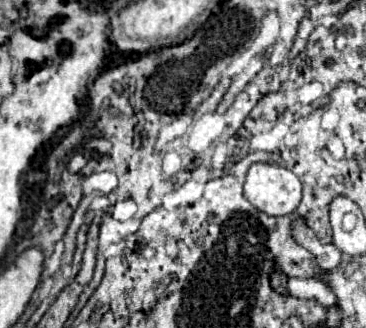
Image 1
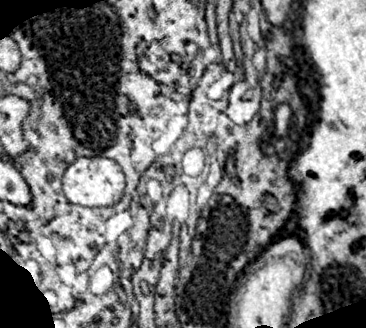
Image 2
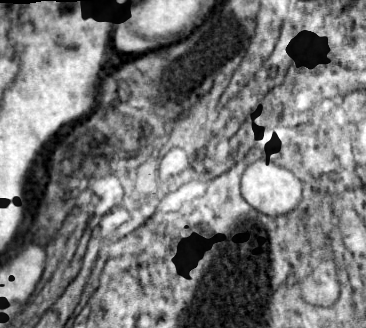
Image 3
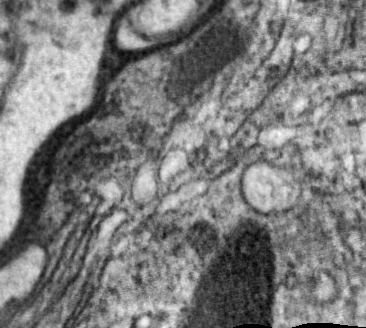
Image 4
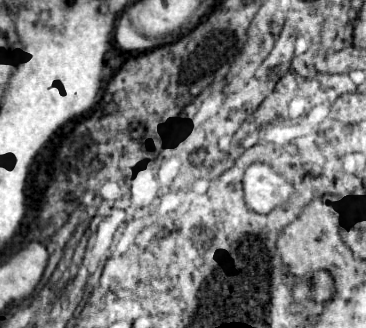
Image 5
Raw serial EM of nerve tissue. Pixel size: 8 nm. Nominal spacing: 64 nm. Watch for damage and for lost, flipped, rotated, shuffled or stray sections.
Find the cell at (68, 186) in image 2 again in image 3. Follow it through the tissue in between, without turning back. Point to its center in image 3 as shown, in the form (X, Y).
(272, 190)

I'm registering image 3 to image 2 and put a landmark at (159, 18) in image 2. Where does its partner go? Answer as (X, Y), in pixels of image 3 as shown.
(139, 305)

